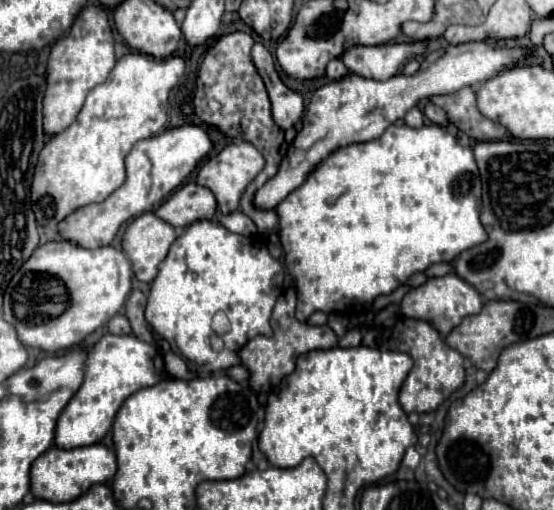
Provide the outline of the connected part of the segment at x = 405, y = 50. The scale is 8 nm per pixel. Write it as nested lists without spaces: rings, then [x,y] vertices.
[[[426,41],[386,43],[378,47],[352,47],[340,59],[356,75],[386,81],[398,75],[410,57],[422,55],[426,47]]]

